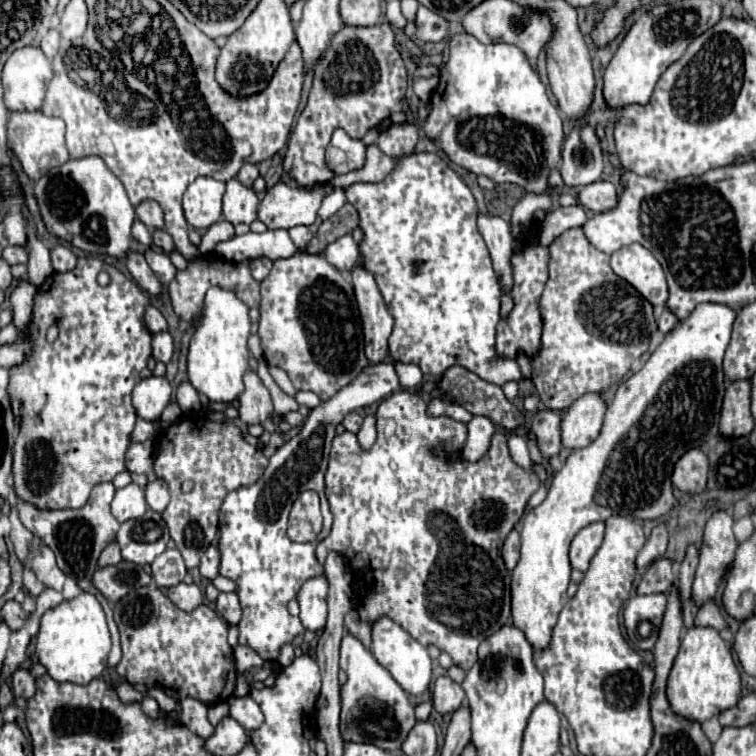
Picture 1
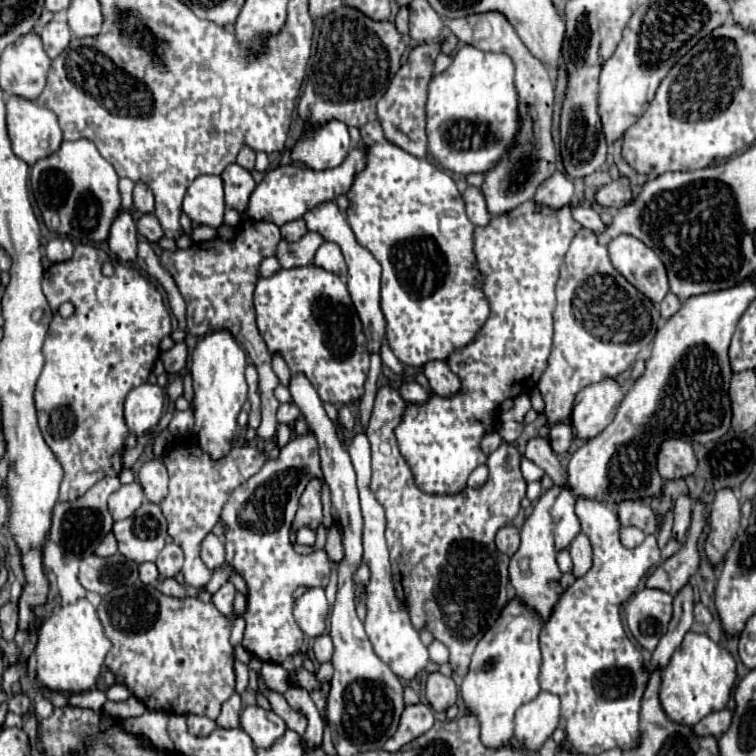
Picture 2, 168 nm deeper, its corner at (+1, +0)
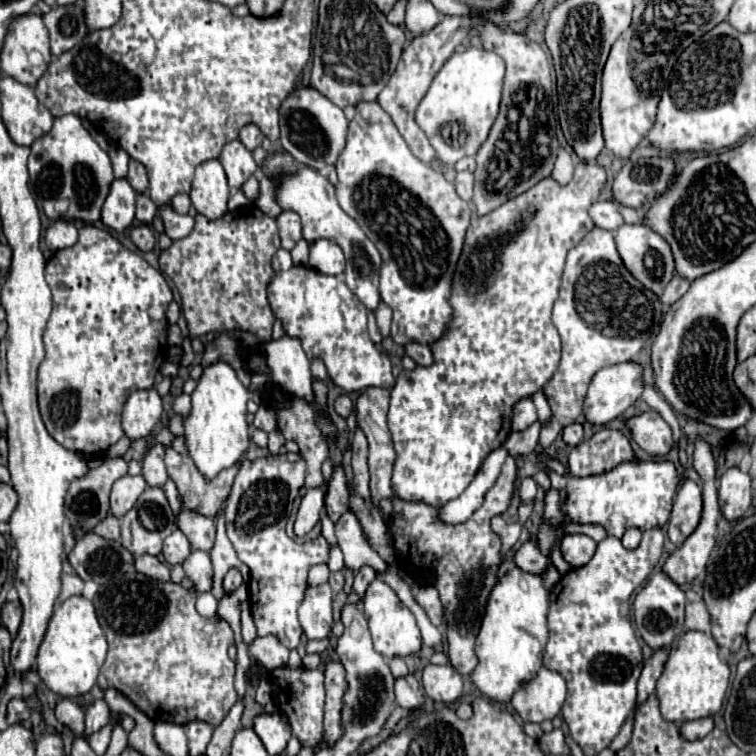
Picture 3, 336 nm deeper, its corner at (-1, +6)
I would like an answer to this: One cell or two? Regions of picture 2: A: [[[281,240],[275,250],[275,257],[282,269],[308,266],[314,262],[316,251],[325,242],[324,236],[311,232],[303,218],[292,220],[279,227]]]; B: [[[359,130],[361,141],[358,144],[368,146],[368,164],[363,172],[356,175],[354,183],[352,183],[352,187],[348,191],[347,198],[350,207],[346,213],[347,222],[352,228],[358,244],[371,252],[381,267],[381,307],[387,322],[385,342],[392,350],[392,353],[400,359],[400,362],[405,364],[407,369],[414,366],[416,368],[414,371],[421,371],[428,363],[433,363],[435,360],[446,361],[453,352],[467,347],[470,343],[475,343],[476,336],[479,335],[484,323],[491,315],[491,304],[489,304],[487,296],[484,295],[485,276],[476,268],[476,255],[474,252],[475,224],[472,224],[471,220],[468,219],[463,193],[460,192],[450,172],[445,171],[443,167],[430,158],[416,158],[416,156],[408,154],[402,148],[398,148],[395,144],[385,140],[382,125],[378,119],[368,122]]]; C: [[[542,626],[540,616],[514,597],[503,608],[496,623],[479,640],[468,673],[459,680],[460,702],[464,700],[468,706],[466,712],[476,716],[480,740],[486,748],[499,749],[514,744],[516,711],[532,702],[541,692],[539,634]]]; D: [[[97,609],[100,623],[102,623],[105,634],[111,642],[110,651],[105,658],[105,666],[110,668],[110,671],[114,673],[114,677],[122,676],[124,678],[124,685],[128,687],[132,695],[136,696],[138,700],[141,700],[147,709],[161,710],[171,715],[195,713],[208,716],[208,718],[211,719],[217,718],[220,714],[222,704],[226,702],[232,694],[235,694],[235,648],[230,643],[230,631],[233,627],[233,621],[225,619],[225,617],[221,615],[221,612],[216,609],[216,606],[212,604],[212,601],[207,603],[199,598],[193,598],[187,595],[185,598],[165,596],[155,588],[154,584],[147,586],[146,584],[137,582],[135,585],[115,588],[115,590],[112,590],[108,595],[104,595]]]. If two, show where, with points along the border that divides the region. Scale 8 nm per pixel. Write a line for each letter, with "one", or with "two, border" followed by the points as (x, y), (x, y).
A: two, border (308, 230), (293, 241), (281, 239)
B: one
C: one
D: one

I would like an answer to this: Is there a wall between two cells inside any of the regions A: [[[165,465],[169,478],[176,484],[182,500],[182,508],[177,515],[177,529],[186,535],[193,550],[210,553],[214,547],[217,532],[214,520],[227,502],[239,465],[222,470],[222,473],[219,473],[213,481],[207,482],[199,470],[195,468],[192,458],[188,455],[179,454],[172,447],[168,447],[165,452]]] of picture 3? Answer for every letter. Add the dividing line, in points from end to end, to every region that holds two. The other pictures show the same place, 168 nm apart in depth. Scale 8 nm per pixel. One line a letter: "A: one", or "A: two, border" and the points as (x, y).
A: two, border (182, 505), (198, 512), (213, 520)

